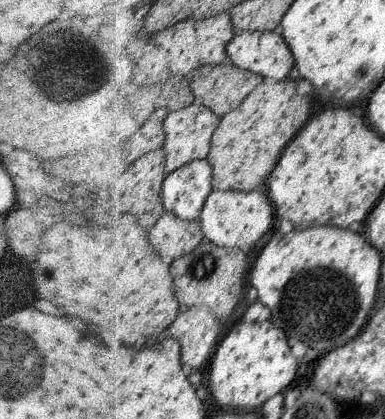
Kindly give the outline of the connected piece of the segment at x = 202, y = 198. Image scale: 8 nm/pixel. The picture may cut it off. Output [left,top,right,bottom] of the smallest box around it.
[164,159,214,220]

